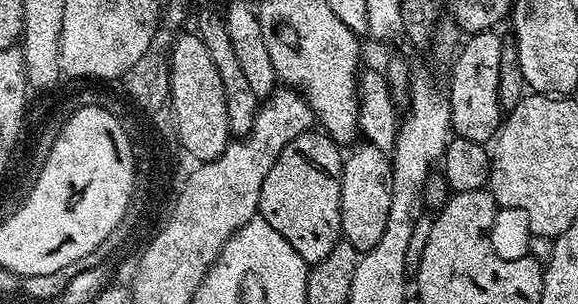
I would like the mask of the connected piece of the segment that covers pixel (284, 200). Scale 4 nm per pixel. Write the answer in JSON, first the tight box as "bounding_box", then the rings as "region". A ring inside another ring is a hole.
{"bounding_box":[258,132,344,264],"region":[[[325,132],[296,136],[296,140],[276,156],[276,164],[272,164],[260,188],[258,214],[300,252],[307,264],[324,260],[342,238],[340,179],[344,154],[338,150],[341,150],[339,143],[333,142]]]}

